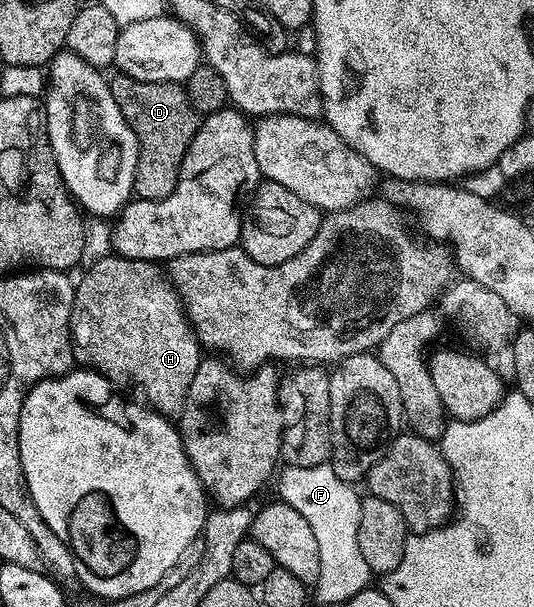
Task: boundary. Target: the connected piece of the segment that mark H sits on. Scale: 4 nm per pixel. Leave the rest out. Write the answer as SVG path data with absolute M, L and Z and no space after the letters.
M108 256L99 258L82 275L81 282L76 282L73 291L69 336L73 339L74 362L103 374L114 386L134 385L162 417L176 418L185 402L187 387L191 387L191 379L195 379L195 371L199 371L199 363L203 360L203 346L185 313L185 302L160 264Z

